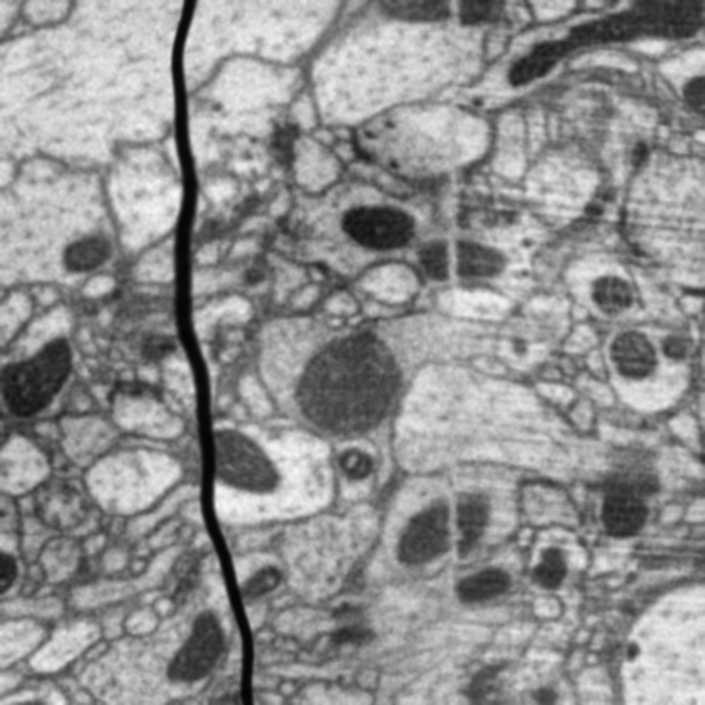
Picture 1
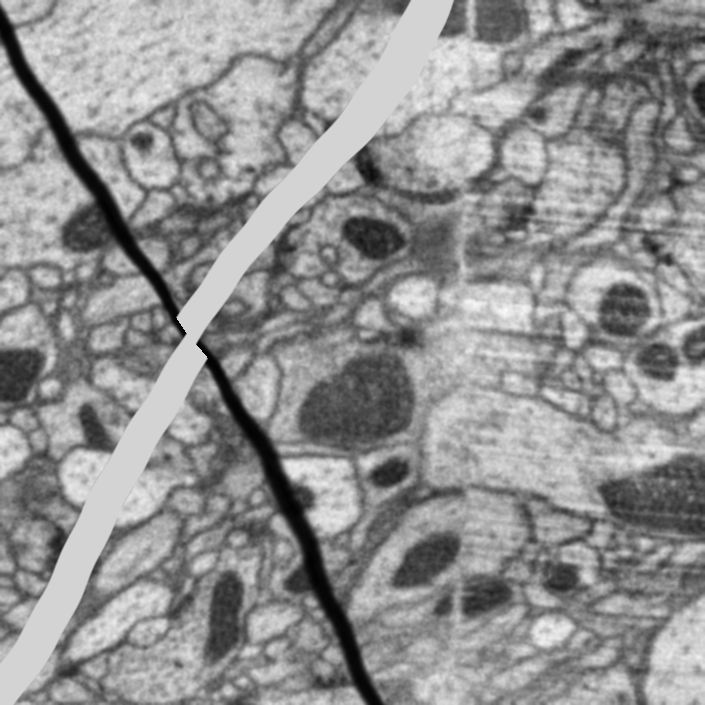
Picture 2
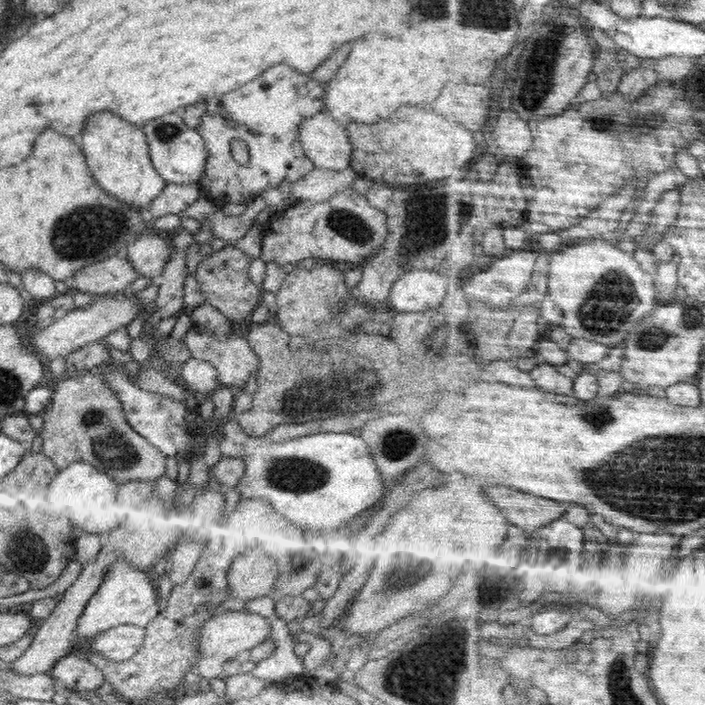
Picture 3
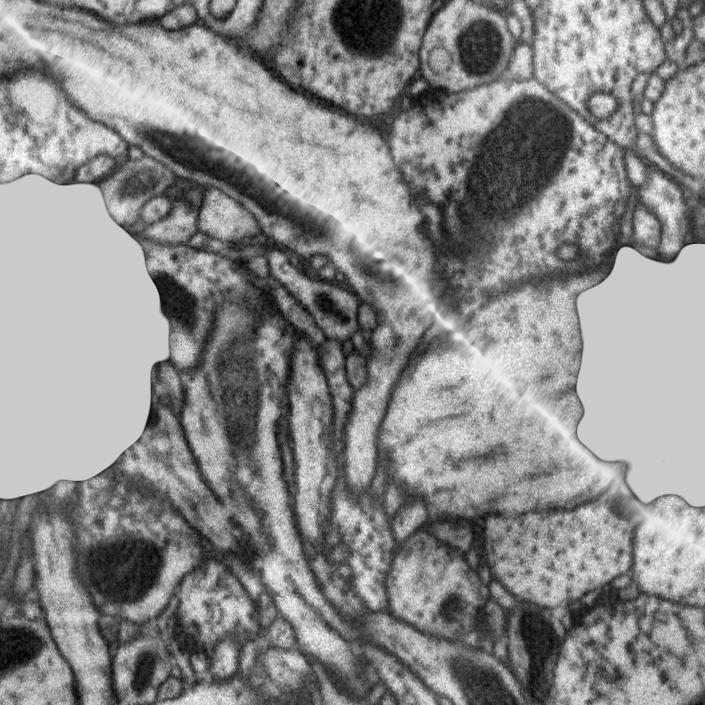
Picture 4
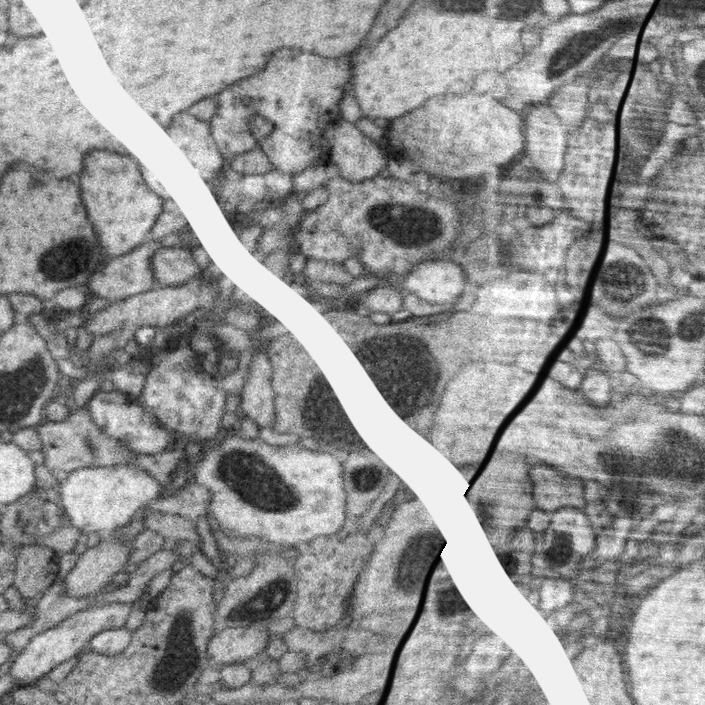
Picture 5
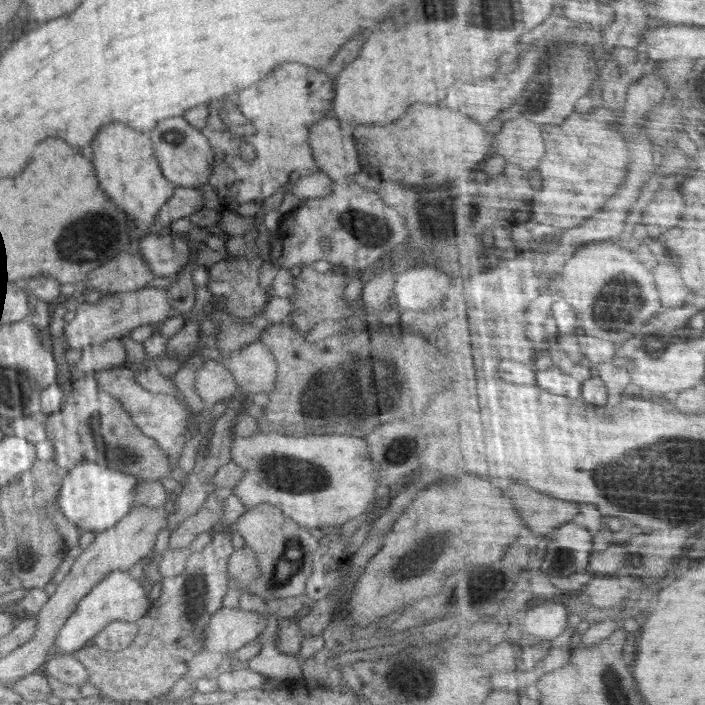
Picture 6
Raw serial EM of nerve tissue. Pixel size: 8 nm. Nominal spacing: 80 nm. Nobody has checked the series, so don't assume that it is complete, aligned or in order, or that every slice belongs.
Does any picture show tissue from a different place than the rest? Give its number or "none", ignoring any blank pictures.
4

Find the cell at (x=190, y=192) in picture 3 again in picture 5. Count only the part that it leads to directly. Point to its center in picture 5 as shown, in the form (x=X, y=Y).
(x=174, y=218)

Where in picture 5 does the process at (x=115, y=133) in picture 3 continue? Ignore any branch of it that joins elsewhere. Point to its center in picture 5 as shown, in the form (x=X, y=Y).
(x=122, y=208)

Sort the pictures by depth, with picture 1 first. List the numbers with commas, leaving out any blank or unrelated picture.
1, 5, 2, 6, 3

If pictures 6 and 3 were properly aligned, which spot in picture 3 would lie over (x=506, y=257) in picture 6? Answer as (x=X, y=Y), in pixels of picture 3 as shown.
(x=496, y=256)

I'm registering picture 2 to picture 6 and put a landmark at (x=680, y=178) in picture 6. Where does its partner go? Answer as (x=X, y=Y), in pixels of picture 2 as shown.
(x=684, y=185)

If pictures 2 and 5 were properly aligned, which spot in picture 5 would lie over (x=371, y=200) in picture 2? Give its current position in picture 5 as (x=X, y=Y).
(x=394, y=185)

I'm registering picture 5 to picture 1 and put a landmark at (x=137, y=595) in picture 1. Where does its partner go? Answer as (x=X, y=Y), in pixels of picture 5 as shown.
(x=110, y=610)

